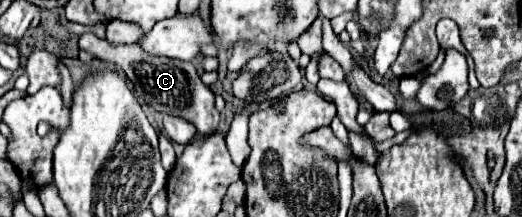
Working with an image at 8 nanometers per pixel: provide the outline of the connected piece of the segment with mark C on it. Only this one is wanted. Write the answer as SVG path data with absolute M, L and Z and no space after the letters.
M86 32L78 38L78 48L88 50L96 54L102 62L110 64L114 70L122 70L144 102L154 108L160 114L170 114L170 116L180 116L188 120L190 124L196 126L198 136L206 138L212 132L218 130L220 124L220 114L214 106L214 94L212 90L200 80L196 68L190 62L182 60L172 60L172 58L160 58L160 56L150 56L140 50L138 44L128 44L128 46L112 46L106 40L98 40L92 32Z

